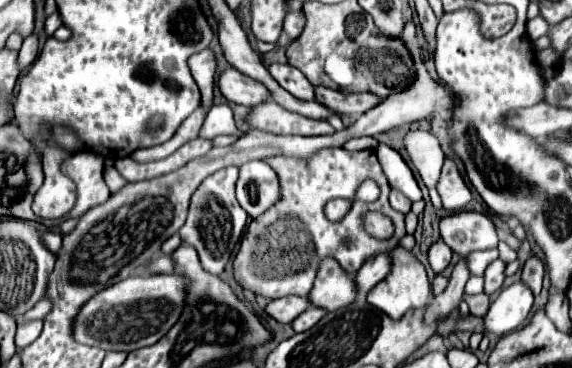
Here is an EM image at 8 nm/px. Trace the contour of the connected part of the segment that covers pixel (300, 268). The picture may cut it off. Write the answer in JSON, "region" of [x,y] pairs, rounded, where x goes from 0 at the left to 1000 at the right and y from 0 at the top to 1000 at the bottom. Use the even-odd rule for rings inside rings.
{"region":[[[570,399],[549,416],[542,438],[521,438],[521,427],[465,427],[462,438],[472,443],[486,470],[493,535],[458,590],[441,595],[430,633],[423,639],[420,682],[409,698],[409,758],[427,785],[437,785],[441,796],[465,813],[486,813],[500,802],[535,807],[549,774],[556,709],[580,698],[598,720],[598,731],[605,731],[605,742],[622,747],[640,704],[689,677],[710,639],[703,579],[689,573],[678,552],[682,503],[650,405],[612,416],[598,399]],[[640,486],[654,486],[664,508],[664,535],[654,552],[622,541],[622,514]],[[587,535],[615,546],[615,563],[598,601],[580,606],[566,584],[566,557]],[[640,573],[664,573],[678,584],[692,617],[689,639],[671,655],[647,644],[633,611],[633,584]]]}

